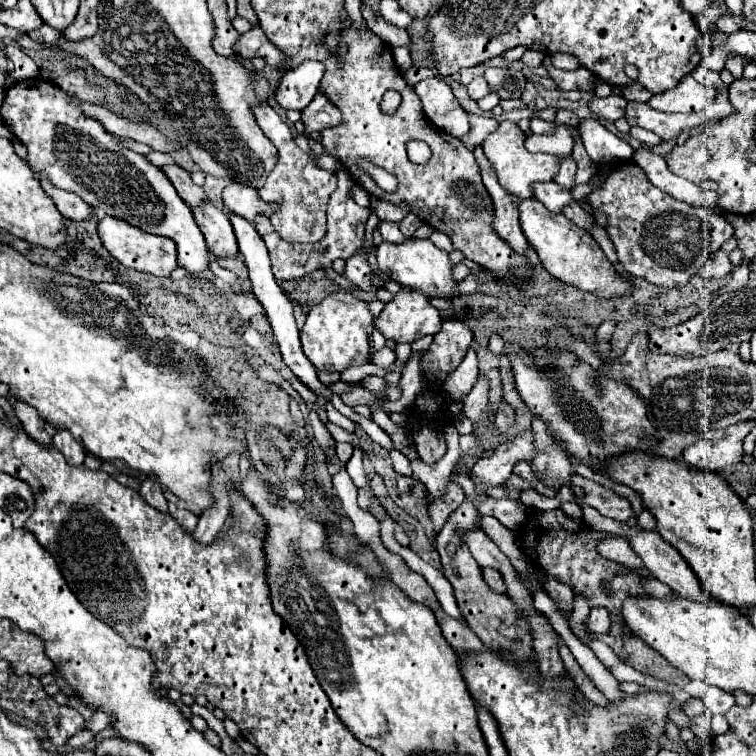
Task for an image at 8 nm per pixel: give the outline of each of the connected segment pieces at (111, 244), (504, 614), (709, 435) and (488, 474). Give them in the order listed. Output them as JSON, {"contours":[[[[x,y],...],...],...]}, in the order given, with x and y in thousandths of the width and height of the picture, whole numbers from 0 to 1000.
{"contours":[[[[139,286],[128,294],[128,307],[131,307],[136,325],[144,331],[144,336],[168,354],[197,360],[202,365],[224,365],[234,354],[231,320],[226,320],[224,315],[194,310],[194,307],[189,307],[157,288],[147,288],[147,286]]],[[[620,659],[612,661],[612,667],[594,683],[594,688],[589,690],[589,698],[583,698],[583,704],[578,706],[578,714],[575,714],[575,725],[578,725],[578,730],[583,735],[583,746],[586,746],[586,759],[591,762],[591,767],[597,770],[597,775],[602,780],[604,802],[618,823],[618,828],[623,833],[628,833],[628,839],[636,844],[636,849],[642,854],[649,854],[652,860],[676,860],[676,865],[684,873],[694,876],[705,865],[702,836],[700,836],[697,823],[692,823],[692,817],[687,817],[687,812],[671,786],[655,786],[639,770],[636,751],[631,749],[628,738],[618,728],[618,720],[612,717],[612,712],[604,704],[604,701],[634,698],[634,688],[636,688],[636,680],[634,680],[631,669],[626,667],[626,661],[620,661]]],[[[978,558],[958,567],[938,569],[931,578],[903,598],[903,608],[914,619],[935,624],[956,622],[983,606],[983,579],[996,567],[996,558]]],[[[694,569],[684,574],[679,582],[663,587],[652,603],[634,606],[623,619],[623,635],[628,648],[644,656],[644,643],[665,643],[673,632],[679,614],[687,608],[702,608],[708,601],[705,595],[705,574]]]]}

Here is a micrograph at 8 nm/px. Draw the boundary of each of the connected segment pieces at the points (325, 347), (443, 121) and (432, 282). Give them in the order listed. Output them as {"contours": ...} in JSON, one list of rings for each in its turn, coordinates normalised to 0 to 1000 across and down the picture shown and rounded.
{"contours":[[[[438,386],[409,410],[403,431],[398,434],[398,455],[403,471],[414,479],[419,489],[454,492],[462,484],[472,484],[488,476],[491,439],[493,418],[485,402],[462,386]]],[[[562,103],[546,114],[549,124],[557,130],[565,156],[591,177],[607,183],[620,175],[618,148],[607,140],[594,111],[581,103]]],[[[544,315],[533,323],[504,320],[499,325],[499,347],[504,360],[530,378],[560,386],[565,394],[599,394],[604,373],[599,368],[599,349],[594,344],[594,333],[581,331],[570,317]]]]}

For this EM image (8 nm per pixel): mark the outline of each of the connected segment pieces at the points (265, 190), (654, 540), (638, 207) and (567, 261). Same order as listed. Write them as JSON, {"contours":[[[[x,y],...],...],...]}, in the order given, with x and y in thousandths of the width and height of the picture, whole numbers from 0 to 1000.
{"contours":[[[[343,140],[340,146],[335,146],[335,151],[337,151],[340,164],[348,172],[348,177],[369,198],[369,214],[361,222],[361,228],[356,230],[351,246],[343,249],[343,259],[351,267],[366,267],[369,270],[366,286],[372,280],[374,283],[388,280],[388,288],[390,288],[390,320],[422,320],[427,315],[427,310],[430,310],[430,270],[433,270],[433,262],[435,262],[438,251],[443,251],[443,246],[446,246],[443,228],[422,222],[417,217],[417,209],[403,204],[390,190],[382,167],[372,159],[372,153],[358,140]]],[[[843,701],[843,717],[837,728],[851,741],[851,751],[890,778],[893,786],[925,796],[938,791],[914,749],[866,701]]],[[[837,214],[816,217],[800,233],[798,246],[776,259],[776,267],[782,272],[792,275],[803,286],[803,294],[806,294],[803,307],[813,323],[819,347],[827,354],[827,360],[837,362],[843,368],[856,368],[856,373],[869,376],[869,378],[896,381],[896,378],[909,376],[911,368],[927,357],[933,344],[943,333],[948,333],[956,325],[956,320],[962,320],[970,312],[970,299],[956,286],[951,286],[948,280],[943,280],[938,275],[911,272],[906,267],[888,262],[885,257],[880,257],[869,246],[864,246],[853,230],[853,225]]],[[[702,262],[687,267],[687,294],[697,320],[702,323],[702,328],[708,328],[718,354],[737,370],[763,378],[792,394],[824,392],[829,386],[829,373],[813,360],[813,354],[806,349],[806,344],[800,341],[792,323],[782,315],[782,310],[758,296],[745,283],[729,283],[713,265]]]]}

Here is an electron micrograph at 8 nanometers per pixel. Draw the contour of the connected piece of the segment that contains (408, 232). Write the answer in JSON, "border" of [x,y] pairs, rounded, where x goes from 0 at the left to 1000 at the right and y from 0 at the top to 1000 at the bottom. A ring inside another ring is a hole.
{"border":[[[541,280],[541,283],[528,294],[528,302],[530,302],[530,307],[533,307],[538,315],[544,315],[557,296],[560,296],[560,291],[557,291],[552,283]]]}

